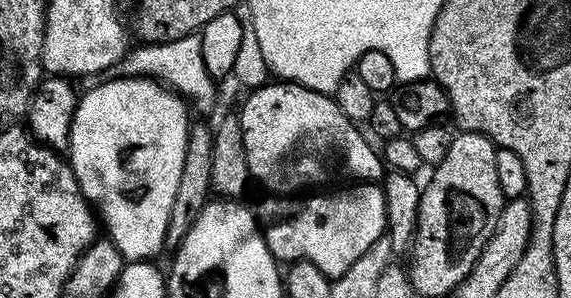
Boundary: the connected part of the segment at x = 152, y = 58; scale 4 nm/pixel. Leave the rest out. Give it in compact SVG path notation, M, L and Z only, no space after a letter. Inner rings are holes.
M199 34L182 36L172 41L142 43L139 46L129 48L116 63L82 77L80 79L82 87L85 90L95 89L117 78L153 77L182 96L193 108L195 106L201 112L199 113L201 116L208 117L216 105L217 84L204 65Z

